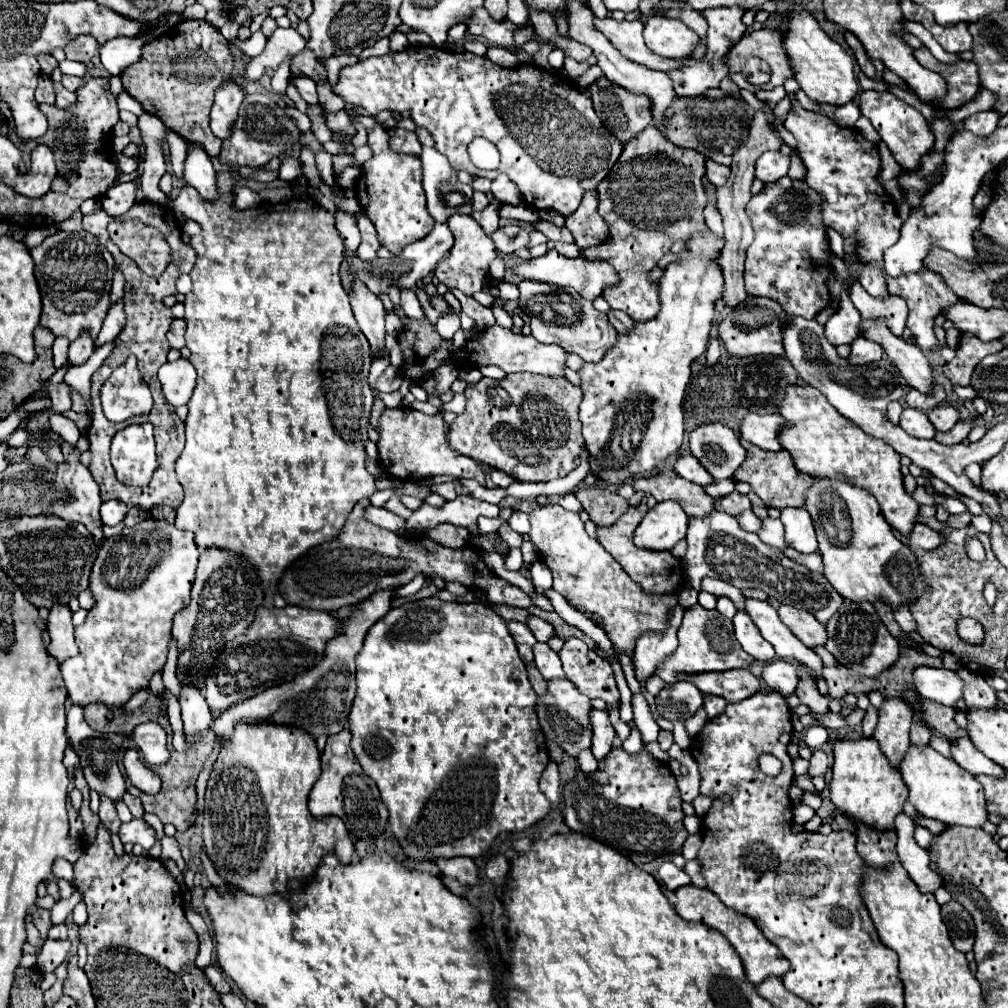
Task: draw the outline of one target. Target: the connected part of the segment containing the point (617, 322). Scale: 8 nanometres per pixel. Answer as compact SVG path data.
M610 309L608 311L608 319L610 319L610 323L614 325L614 329L618 331L618 333L624 333L624 331L628 331L628 327L632 327L632 319L628 319L628 315L624 315L622 311L614 311L614 309Z

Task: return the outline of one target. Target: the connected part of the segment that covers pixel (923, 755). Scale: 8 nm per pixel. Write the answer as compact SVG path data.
M910 745L900 763L900 773L910 791L908 801L924 817L938 819L944 825L982 827L986 823L986 815L988 815L986 799L976 777L964 771L962 767L956 767L956 763L950 757L940 755L930 745L924 745L924 747Z

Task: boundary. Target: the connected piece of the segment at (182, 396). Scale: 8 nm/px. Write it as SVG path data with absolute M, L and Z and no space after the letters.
M178 359L174 363L164 363L158 371L164 397L170 405L186 405L192 397L196 385L196 371L188 359Z

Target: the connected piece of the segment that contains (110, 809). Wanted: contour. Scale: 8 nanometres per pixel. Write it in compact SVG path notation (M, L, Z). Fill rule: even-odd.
M100 795L100 811L98 811L98 813L100 813L104 825L106 825L110 831L118 831L118 829L120 829L120 817L118 817L116 807L114 807L114 803L112 803L110 797Z

